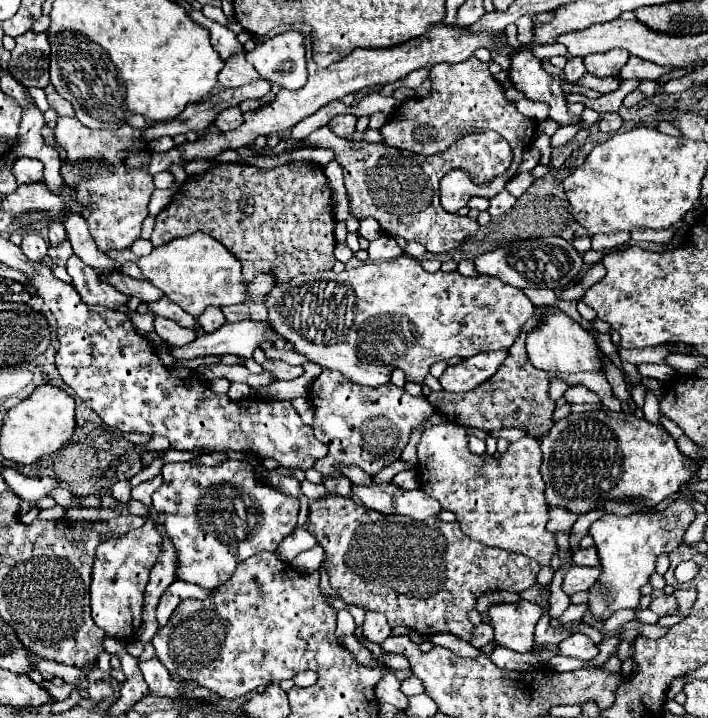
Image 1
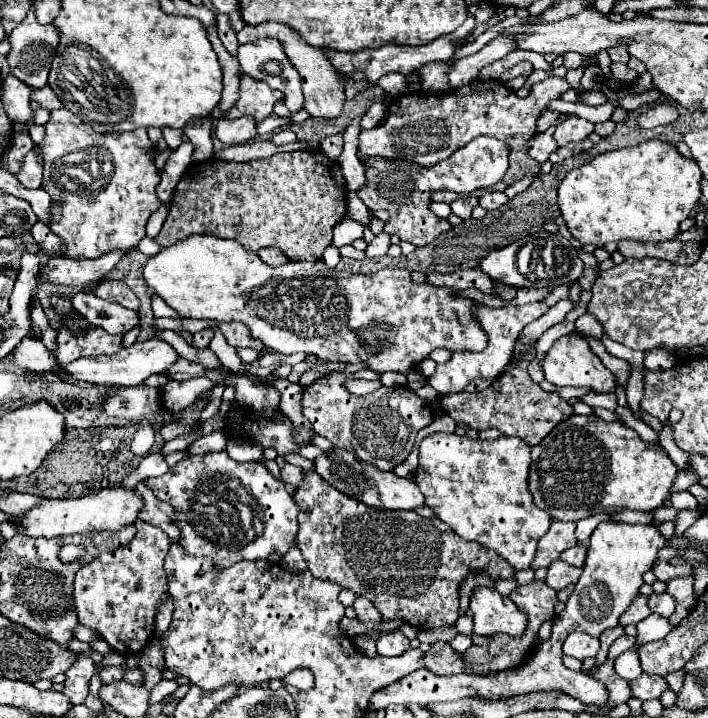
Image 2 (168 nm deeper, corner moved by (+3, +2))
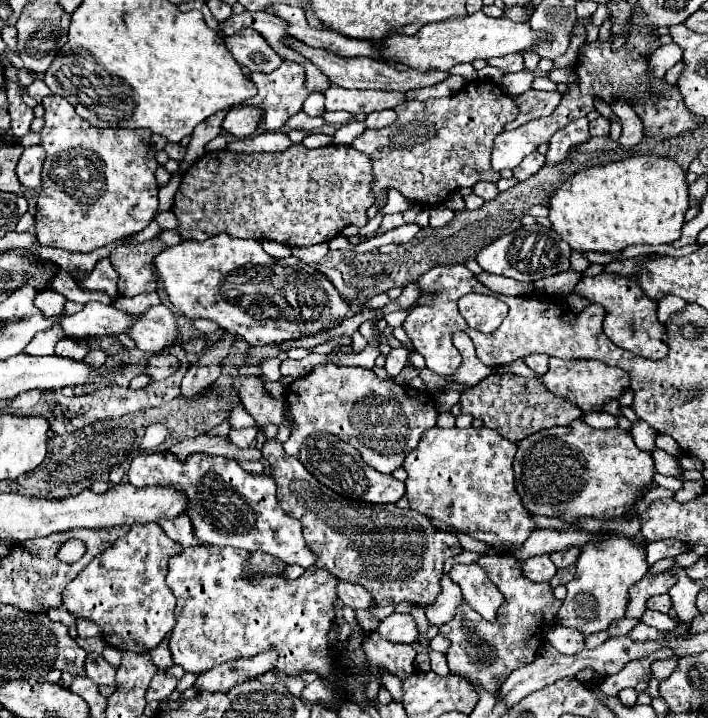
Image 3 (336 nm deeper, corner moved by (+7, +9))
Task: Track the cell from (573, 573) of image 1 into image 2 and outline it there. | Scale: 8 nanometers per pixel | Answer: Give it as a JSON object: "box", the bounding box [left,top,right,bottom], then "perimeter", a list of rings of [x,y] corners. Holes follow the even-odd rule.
{"box":[545,560,581,590],"perimeter":[[[557,560],[549,566],[545,582],[553,590],[565,590],[567,586],[573,586],[581,576],[581,568],[573,568],[571,564],[565,564],[563,560]]]}

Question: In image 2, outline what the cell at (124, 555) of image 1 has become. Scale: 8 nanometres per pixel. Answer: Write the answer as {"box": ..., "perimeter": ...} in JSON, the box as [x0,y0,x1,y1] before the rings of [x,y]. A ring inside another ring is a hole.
{"box":[73,520,171,656],"perimeter":[[[137,520],[135,526],[137,534],[127,546],[93,558],[77,572],[73,584],[79,622],[95,630],[111,644],[111,648],[115,648],[115,652],[123,656],[139,654],[147,646],[155,628],[157,604],[167,592],[163,564],[171,540],[161,528],[151,526],[145,520]]]}

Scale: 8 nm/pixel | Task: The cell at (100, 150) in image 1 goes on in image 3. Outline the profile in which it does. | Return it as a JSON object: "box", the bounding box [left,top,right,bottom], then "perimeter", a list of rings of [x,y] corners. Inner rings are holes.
{"box":[35,95,159,253],"perimeter":[[[49,95],[41,103],[45,107],[45,127],[41,131],[41,147],[47,151],[43,167],[43,185],[37,195],[35,231],[41,245],[91,253],[115,239],[139,233],[145,229],[157,211],[157,187],[155,171],[159,167],[155,149],[149,143],[151,133],[147,129],[99,129],[81,119],[73,105],[63,97]]]}

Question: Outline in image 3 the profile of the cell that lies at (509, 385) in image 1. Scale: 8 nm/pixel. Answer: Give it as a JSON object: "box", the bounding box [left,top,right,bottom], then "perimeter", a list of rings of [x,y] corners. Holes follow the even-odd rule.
{"box":[461,375,581,443],"perimeter":[[[489,375],[479,385],[461,393],[461,411],[483,419],[483,425],[495,429],[501,437],[519,443],[531,433],[537,433],[555,425],[569,425],[581,417],[581,411],[569,401],[555,397],[541,379],[525,379],[517,375]]]}

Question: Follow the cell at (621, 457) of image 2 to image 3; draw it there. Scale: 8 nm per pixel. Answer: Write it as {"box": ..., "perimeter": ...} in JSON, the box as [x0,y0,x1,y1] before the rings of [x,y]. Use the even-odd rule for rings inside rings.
{"box":[513,419,655,523],"perimeter":[[[577,419],[565,427],[543,429],[523,439],[519,443],[513,461],[513,471],[515,471],[515,489],[521,495],[525,509],[529,509],[529,513],[533,515],[557,517],[565,523],[583,517],[593,517],[593,519],[621,517],[633,505],[641,489],[653,481],[655,475],[653,457],[635,445],[631,433],[621,429],[599,431],[589,427],[583,419]]]}

